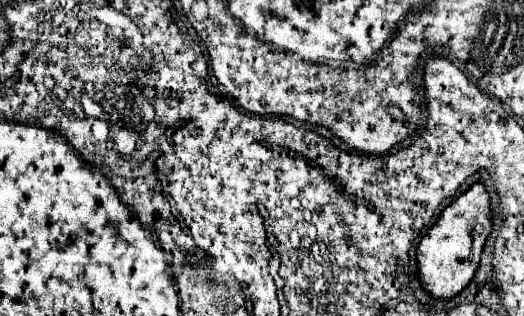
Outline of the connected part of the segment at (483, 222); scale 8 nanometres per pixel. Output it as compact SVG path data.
M482 182L472 184L460 198L444 208L438 222L422 238L416 256L420 280L434 298L452 298L468 286L480 264L480 254L492 232L492 224L492 202Z

